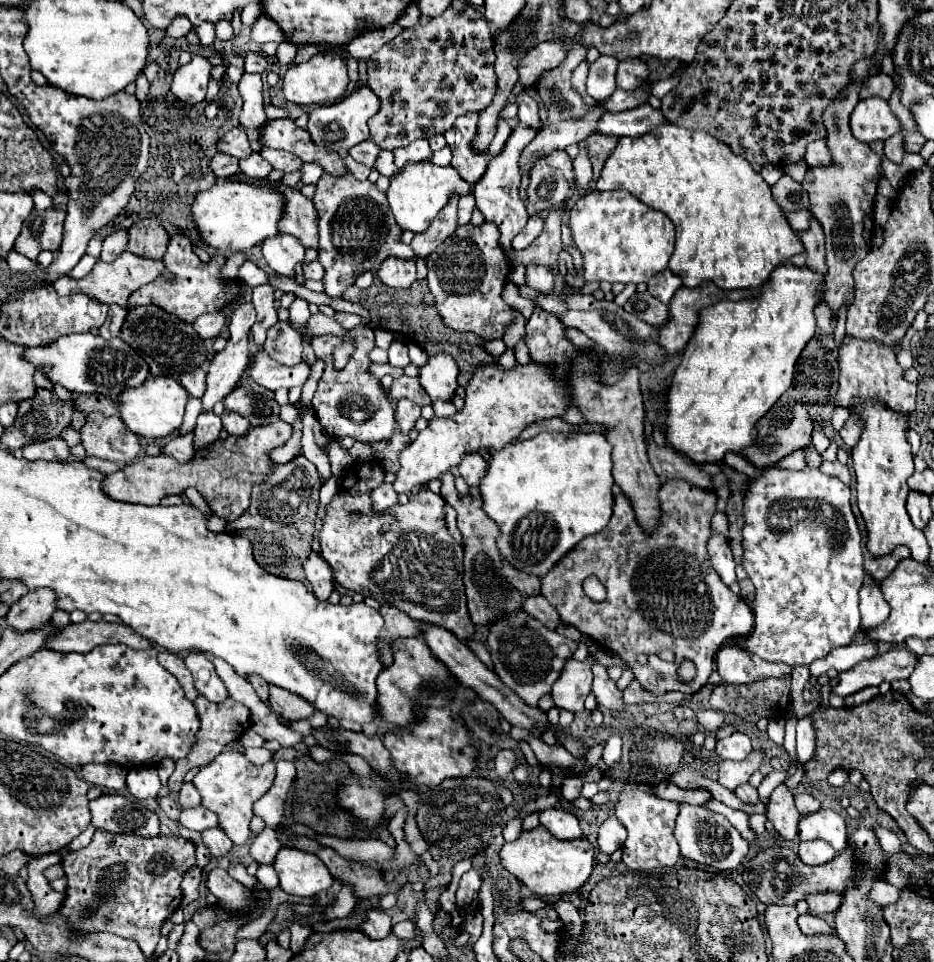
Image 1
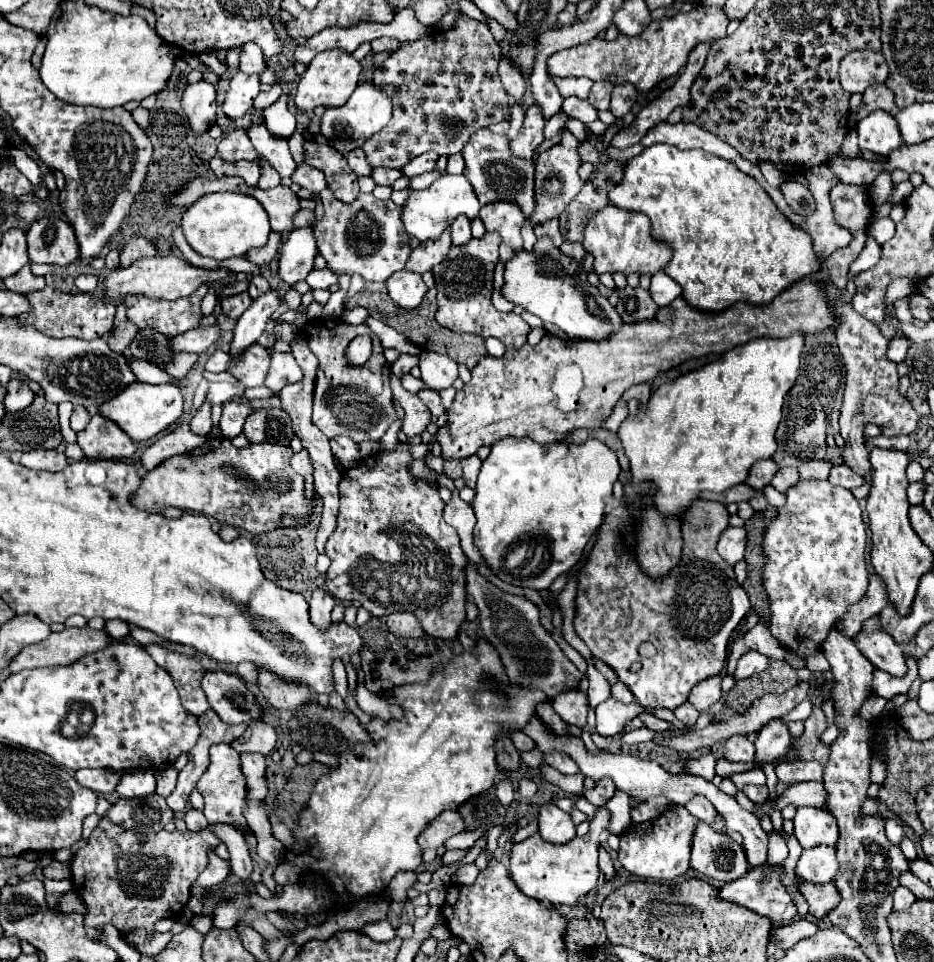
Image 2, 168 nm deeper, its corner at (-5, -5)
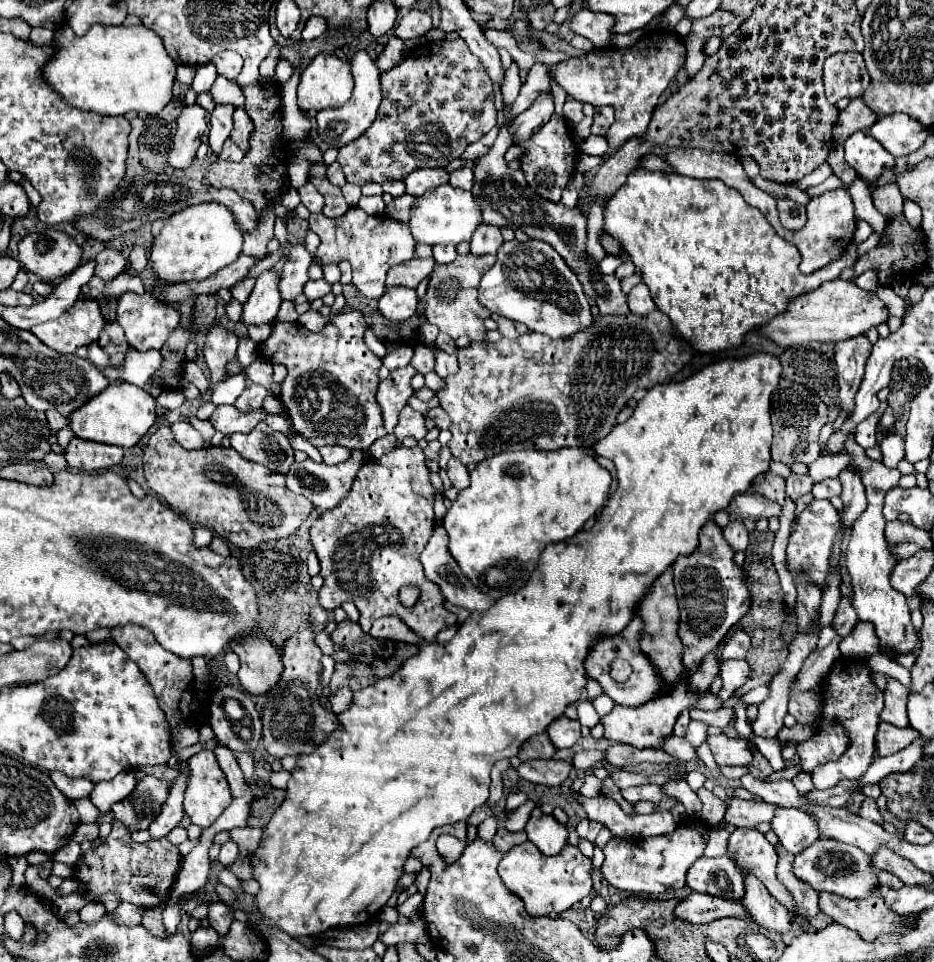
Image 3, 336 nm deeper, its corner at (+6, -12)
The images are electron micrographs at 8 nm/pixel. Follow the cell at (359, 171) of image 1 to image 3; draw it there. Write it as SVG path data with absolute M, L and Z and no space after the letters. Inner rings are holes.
M345 183L343 185L343 195L345 195L345 199L347 199L349 205L357 205L357 201L361 197L361 187L351 185L351 183Z

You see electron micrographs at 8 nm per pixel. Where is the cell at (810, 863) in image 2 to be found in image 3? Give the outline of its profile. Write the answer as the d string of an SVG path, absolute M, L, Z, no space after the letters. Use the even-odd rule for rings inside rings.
M817 839L803 853L795 855L793 871L795 871L795 877L799 877L799 881L811 885L815 891L823 889L847 899L865 899L871 895L873 887L879 885L877 873L867 853L863 853L855 845L847 845L847 843L839 843L831 839Z

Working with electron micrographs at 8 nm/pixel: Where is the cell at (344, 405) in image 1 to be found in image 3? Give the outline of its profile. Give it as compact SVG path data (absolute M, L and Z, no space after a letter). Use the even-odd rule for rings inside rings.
M345 309L333 321L329 321L319 333L311 333L299 323L273 323L271 337L259 345L259 355L271 363L287 365L287 377L281 383L281 399L291 415L293 429L305 437L313 447L323 445L341 445L347 449L367 451L379 437L385 435L383 419L379 405L375 401L377 385L379 385L379 367L383 365L381 359L363 343L363 331L367 323L361 311Z

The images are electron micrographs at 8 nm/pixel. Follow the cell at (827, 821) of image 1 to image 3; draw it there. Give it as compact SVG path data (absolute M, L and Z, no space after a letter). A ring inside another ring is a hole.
M779 807L771 821L771 829L777 833L779 843L793 855L807 849L807 845L819 839L819 827L815 825L815 821L811 821L807 813L797 809Z

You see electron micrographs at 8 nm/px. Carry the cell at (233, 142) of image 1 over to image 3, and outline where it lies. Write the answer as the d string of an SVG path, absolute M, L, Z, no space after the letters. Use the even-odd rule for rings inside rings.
M227 139L223 149L221 149L221 153L219 153L219 157L225 159L225 161L241 161L243 159L243 151L231 139Z

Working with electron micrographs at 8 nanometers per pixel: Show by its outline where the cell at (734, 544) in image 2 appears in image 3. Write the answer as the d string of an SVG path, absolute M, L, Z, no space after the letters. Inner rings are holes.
M731 521L723 529L723 537L727 539L727 543L731 545L733 551L745 551L745 547L747 547L747 529L743 527L741 521Z

